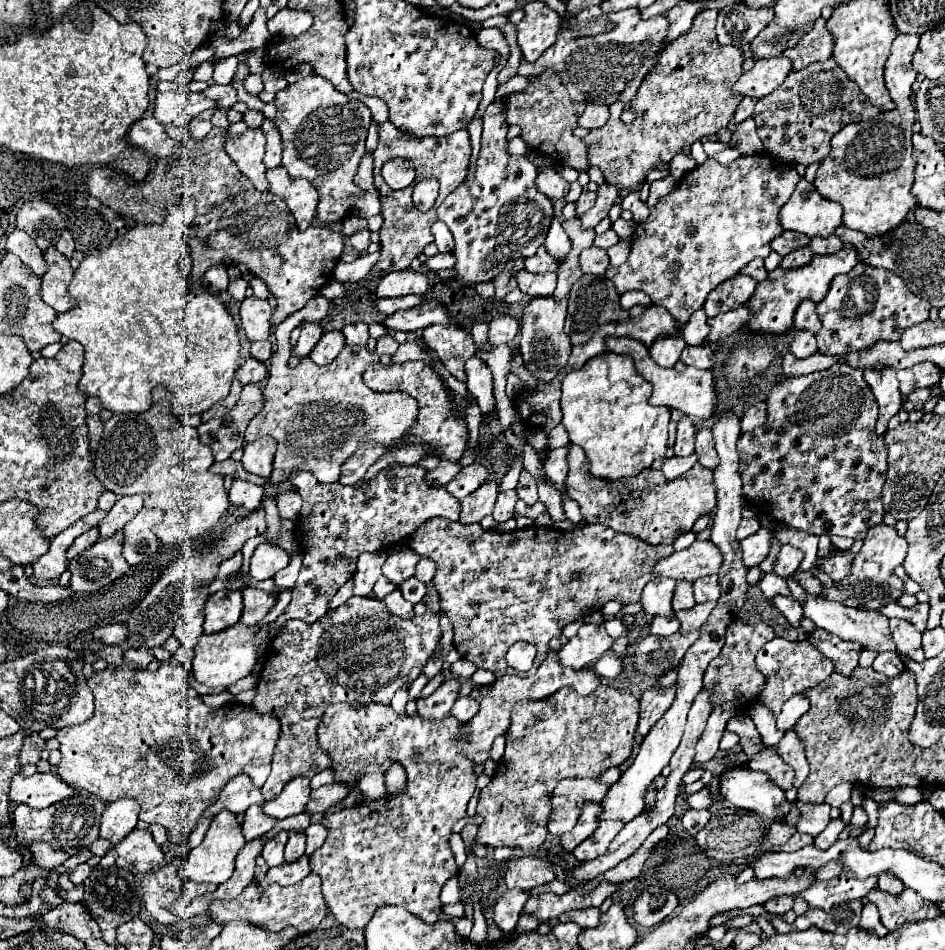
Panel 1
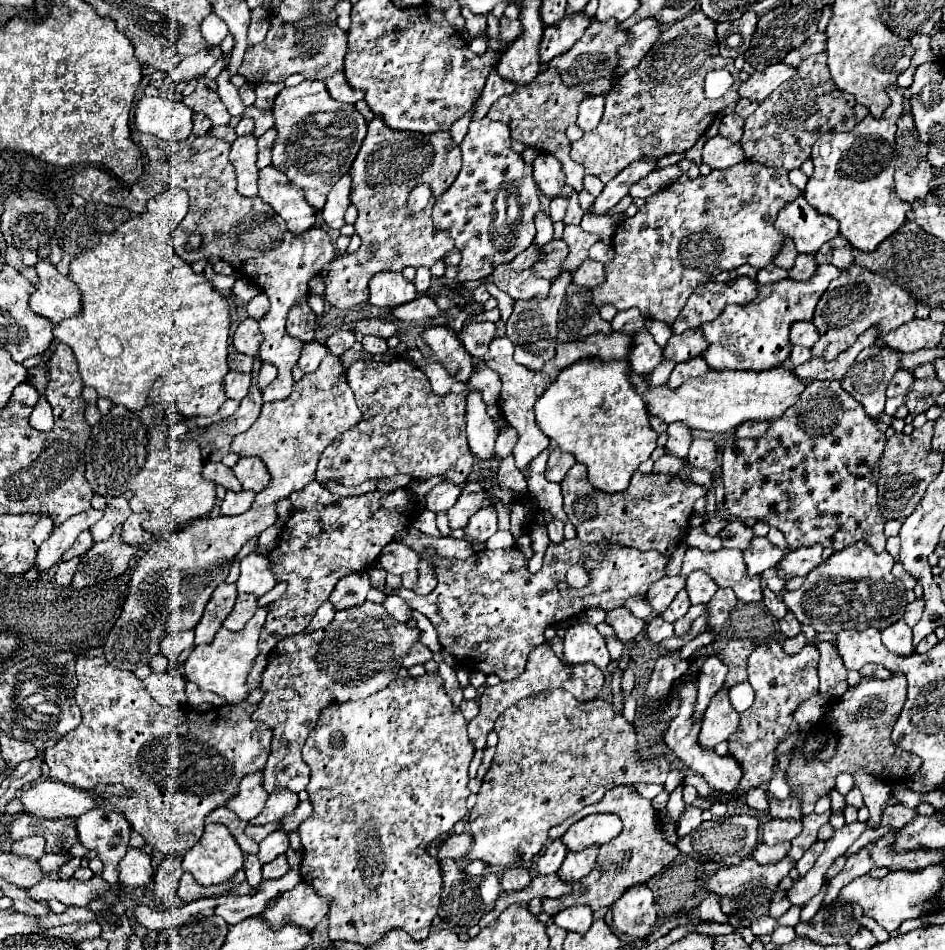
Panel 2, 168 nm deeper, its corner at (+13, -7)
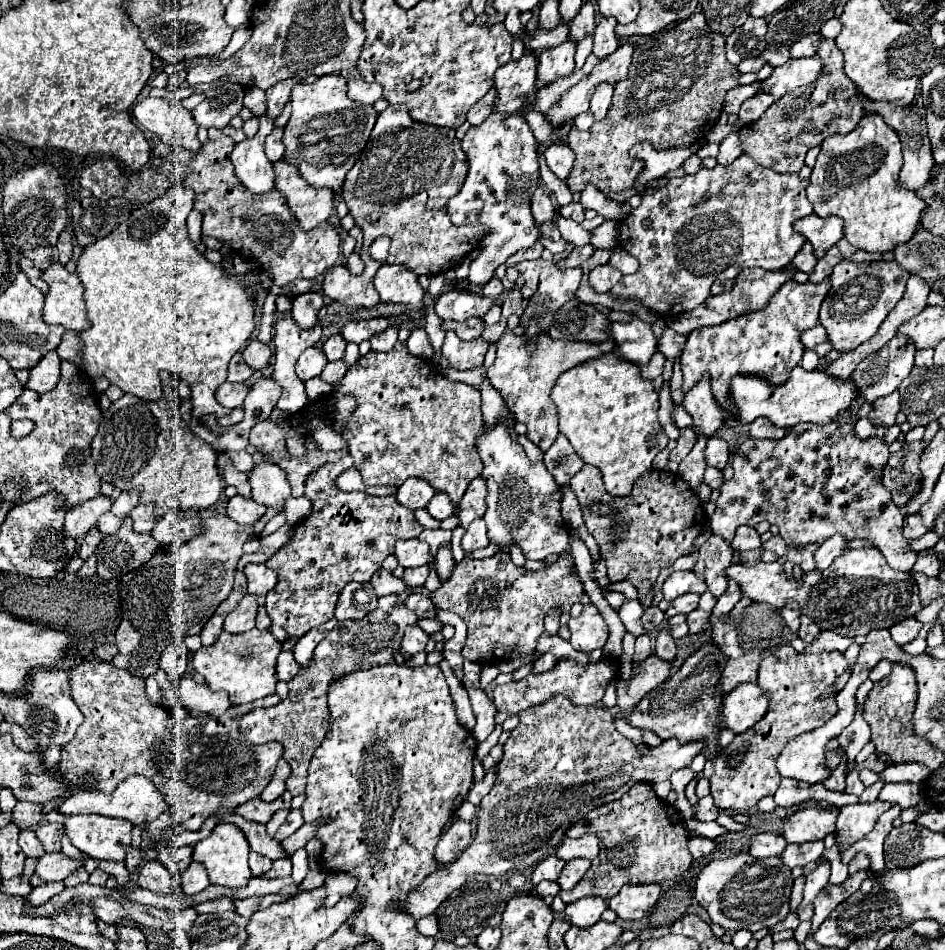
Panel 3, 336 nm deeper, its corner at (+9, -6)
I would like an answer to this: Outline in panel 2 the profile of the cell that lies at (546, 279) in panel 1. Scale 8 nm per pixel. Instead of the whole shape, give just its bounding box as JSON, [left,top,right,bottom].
[493,265,551,299]

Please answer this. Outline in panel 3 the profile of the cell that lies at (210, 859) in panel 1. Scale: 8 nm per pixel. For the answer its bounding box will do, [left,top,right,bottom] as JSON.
[193,824,251,888]

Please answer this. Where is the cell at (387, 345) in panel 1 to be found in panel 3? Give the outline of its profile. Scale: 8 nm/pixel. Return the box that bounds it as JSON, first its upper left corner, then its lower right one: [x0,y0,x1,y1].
[369,328,397,352]

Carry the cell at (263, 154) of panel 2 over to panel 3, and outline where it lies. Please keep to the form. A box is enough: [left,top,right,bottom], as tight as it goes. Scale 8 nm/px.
[265,128,283,162]

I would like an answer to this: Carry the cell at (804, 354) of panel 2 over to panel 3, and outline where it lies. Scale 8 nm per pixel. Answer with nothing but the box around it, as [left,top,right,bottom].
[799,350,821,370]

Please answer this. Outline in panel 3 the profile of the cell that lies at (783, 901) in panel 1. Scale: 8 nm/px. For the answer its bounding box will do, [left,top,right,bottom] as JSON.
[789,878,805,912]

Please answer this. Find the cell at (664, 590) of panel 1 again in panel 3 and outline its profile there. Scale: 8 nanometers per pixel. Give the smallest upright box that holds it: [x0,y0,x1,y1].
[663,572,707,602]

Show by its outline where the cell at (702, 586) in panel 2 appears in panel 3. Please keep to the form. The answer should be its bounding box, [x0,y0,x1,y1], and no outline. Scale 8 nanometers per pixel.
[693,536,731,598]

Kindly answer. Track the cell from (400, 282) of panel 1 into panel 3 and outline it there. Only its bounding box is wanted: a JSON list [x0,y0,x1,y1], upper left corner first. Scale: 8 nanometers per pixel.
[375,264,423,304]

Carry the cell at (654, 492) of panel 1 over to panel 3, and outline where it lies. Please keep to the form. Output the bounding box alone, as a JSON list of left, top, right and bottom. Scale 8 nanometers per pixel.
[569,464,705,608]

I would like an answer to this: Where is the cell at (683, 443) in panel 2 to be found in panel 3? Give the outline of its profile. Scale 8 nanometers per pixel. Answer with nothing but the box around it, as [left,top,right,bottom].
[669,428,695,462]

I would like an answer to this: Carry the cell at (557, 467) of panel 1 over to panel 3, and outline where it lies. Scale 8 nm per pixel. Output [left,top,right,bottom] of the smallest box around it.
[543,434,583,484]

